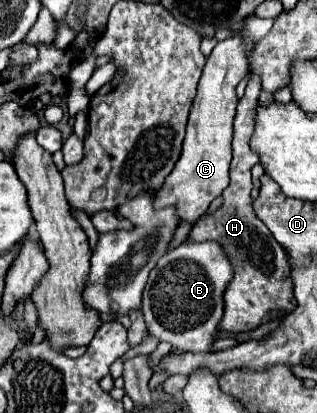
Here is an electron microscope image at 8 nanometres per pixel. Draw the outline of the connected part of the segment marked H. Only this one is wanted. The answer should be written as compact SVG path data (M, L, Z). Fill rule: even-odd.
M251 72L245 88L245 96L239 100L235 116L235 136L233 136L233 160L231 160L231 184L223 192L223 206L211 214L197 220L191 230L189 240L215 240L219 242L231 264L235 268L235 278L225 290L225 316L219 324L225 332L251 332L257 326L279 318L281 312L291 312L295 304L293 282L291 282L291 264L287 252L271 236L267 226L255 216L251 206L251 168L259 162L259 156L251 152L249 140L255 128L255 104L261 92L261 76Z

